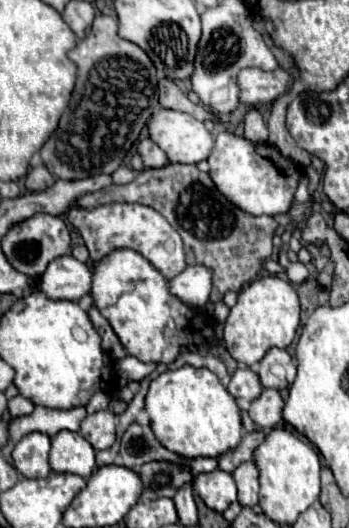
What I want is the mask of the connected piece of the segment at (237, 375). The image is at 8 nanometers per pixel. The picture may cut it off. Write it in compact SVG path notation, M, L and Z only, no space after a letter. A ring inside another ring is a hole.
M237 368L233 372L233 376L231 376L231 382L229 382L227 390L235 398L251 402L257 396L261 396L263 386L261 386L261 380L259 380L255 370L251 370L251 368Z

